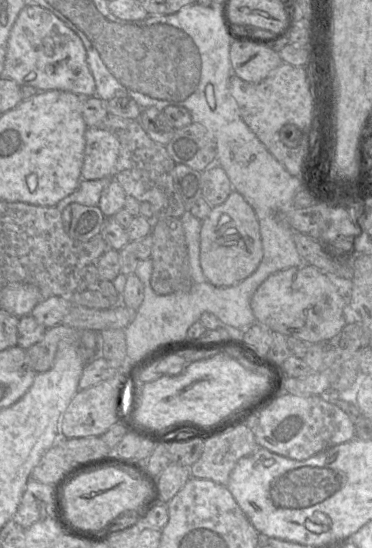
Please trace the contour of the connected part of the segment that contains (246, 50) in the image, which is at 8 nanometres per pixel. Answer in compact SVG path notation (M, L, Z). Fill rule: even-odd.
M232 41L230 46L232 73L250 83L259 83L282 64L279 52L268 45Z

